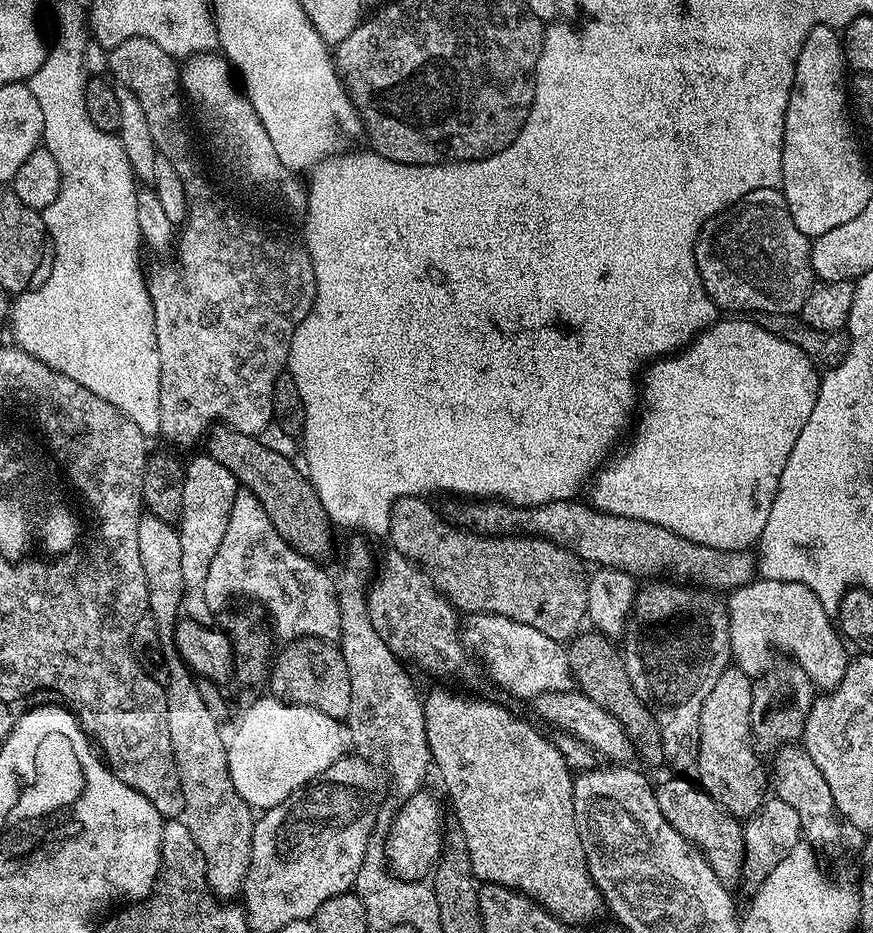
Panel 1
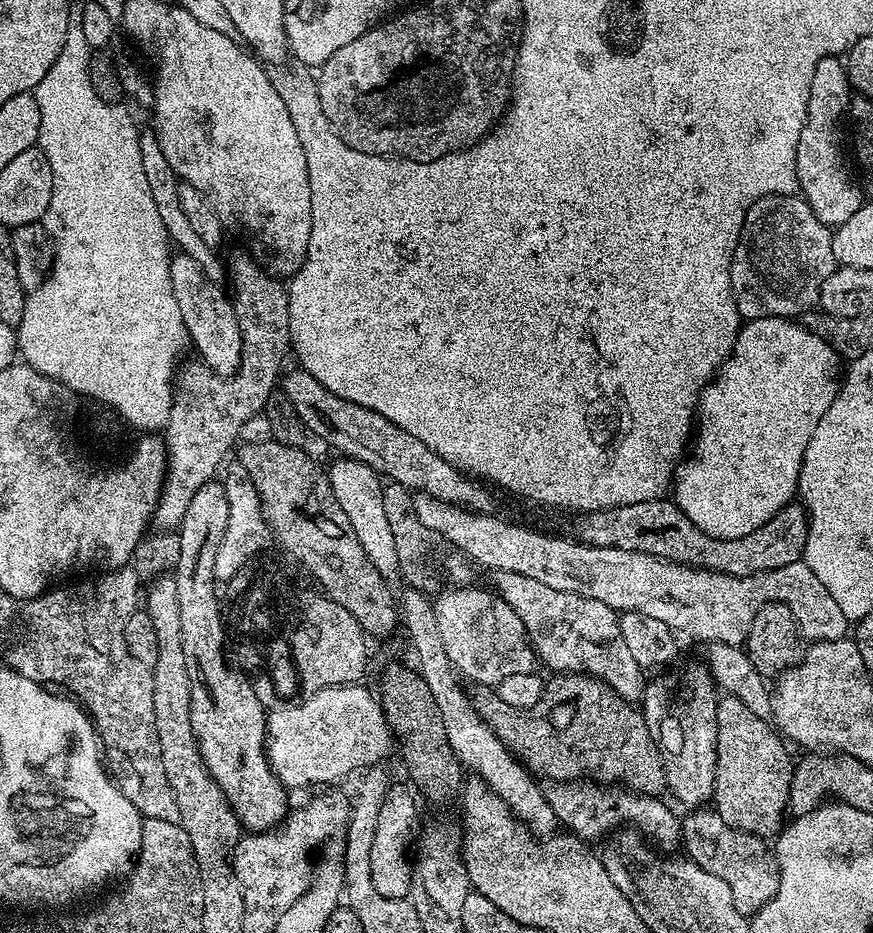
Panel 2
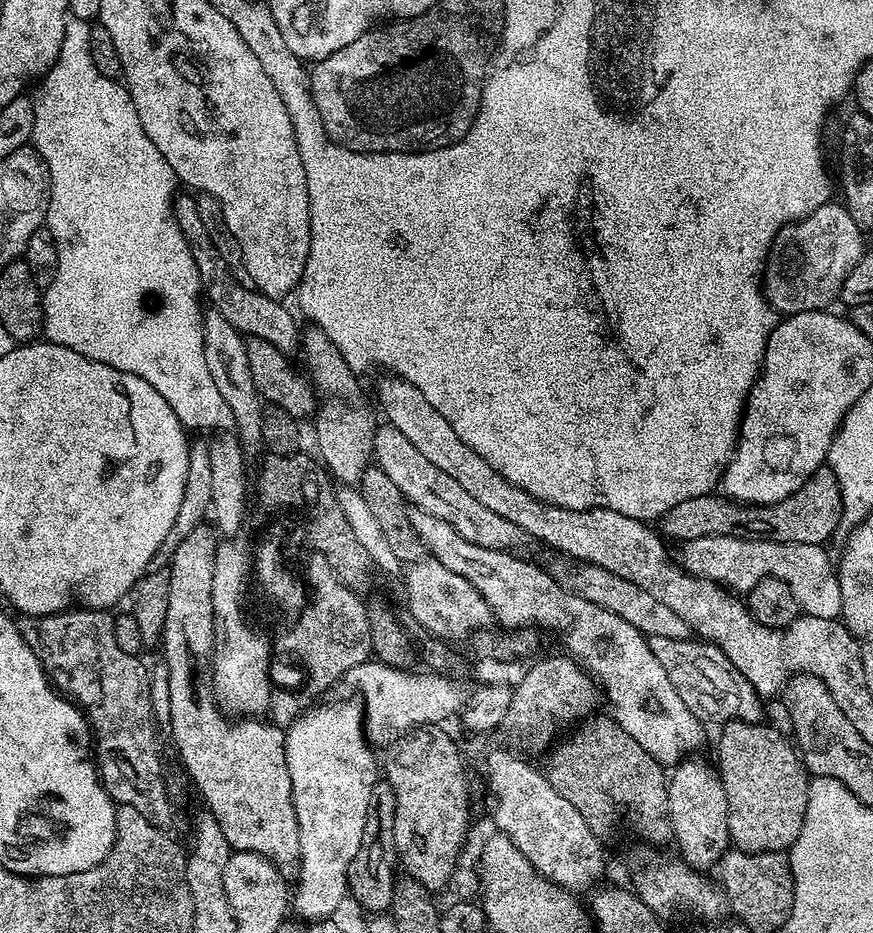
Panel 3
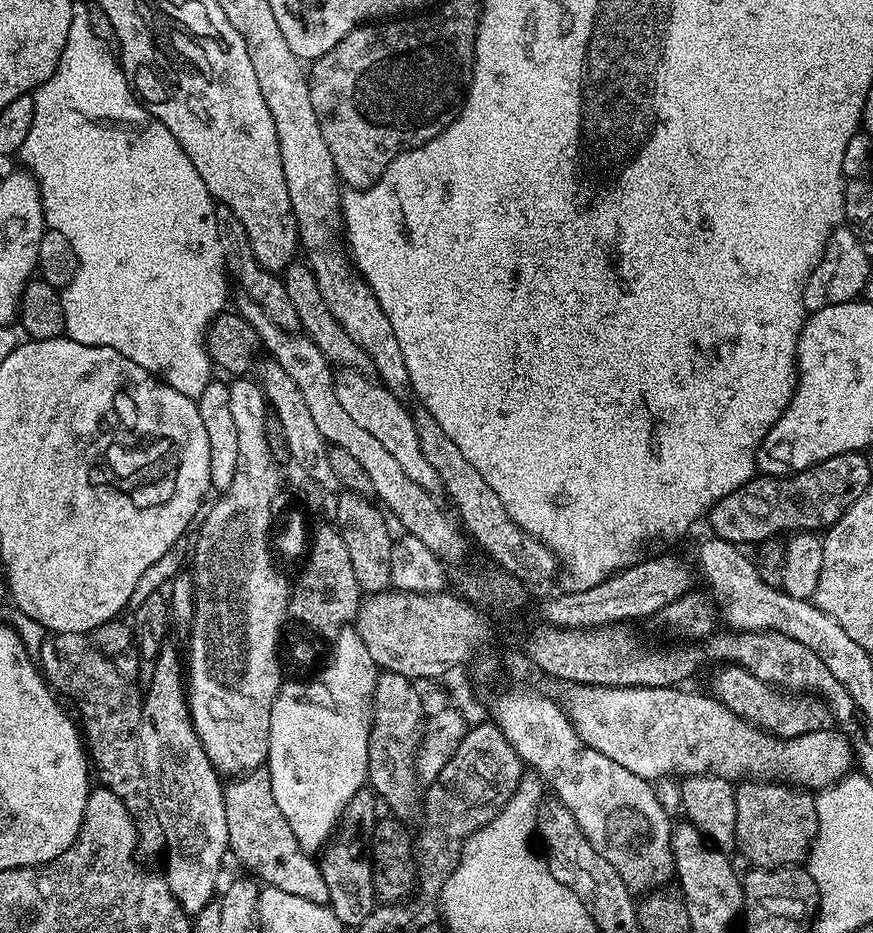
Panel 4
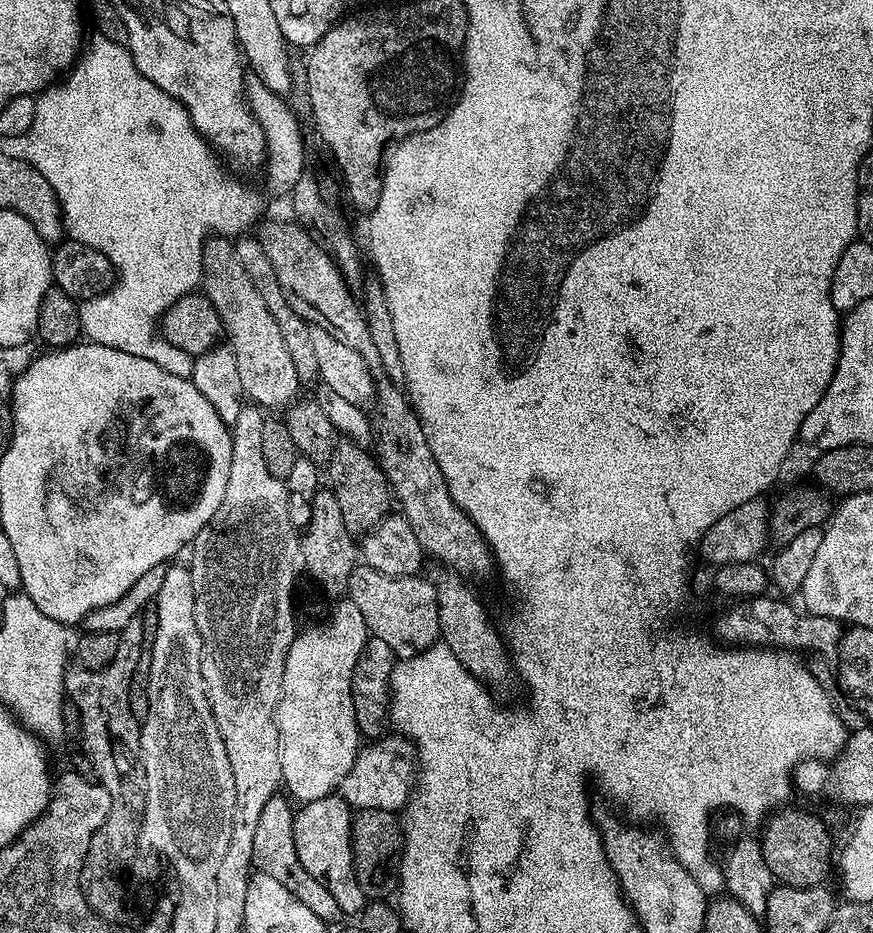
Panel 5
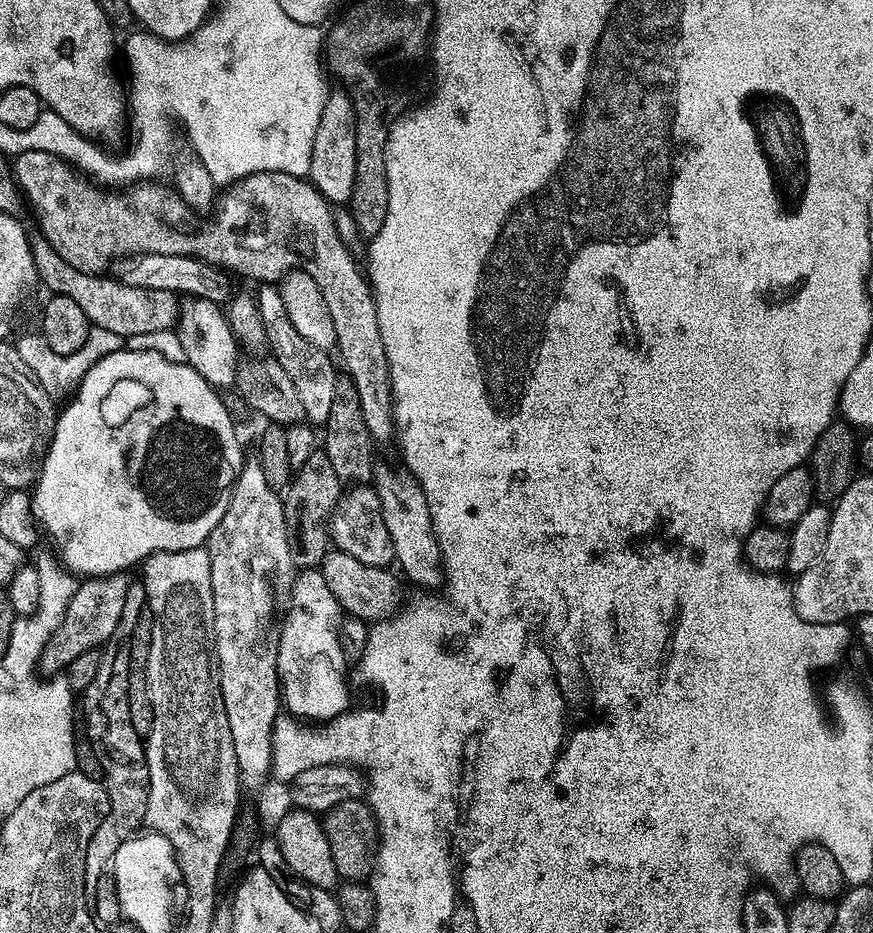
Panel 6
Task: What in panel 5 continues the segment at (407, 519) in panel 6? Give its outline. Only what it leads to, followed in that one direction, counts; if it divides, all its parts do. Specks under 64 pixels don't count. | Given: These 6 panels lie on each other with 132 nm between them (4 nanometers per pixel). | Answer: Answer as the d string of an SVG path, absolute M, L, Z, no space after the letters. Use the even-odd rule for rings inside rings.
M440 570L434 576L434 583L439 639L452 651L454 658L458 658L461 666L477 680L488 686L506 683L514 676L510 654L501 633L492 629L483 602L476 600L475 594L468 589L469 583L451 570Z

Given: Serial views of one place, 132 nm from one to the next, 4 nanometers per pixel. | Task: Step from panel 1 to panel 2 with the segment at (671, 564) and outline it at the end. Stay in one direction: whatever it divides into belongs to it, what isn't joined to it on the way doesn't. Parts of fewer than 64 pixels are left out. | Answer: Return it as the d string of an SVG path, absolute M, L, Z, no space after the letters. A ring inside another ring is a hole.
M299 366L293 368L293 372L285 371L282 376L282 390L286 394L286 398L290 398L290 403L294 405L294 411L298 413L298 418L302 418L305 429L311 435L313 432L318 439L325 440L330 447L337 448L340 451L337 453L341 457L361 460L363 464L370 466L378 474L383 474L385 477L388 475L387 479L391 483L401 484L403 488L409 489L413 493L432 496L435 500L467 508L474 512L487 513L491 509L488 508L492 504L491 494L486 489L479 488L474 484L470 480L472 478L461 471L457 465L442 459L433 448L428 448L426 442L422 442L414 434L402 430L402 426L382 418L382 414L378 414L374 409L358 406L346 398L338 398L338 394L326 390L326 386L322 386L306 369ZM668 498L634 502L630 506L617 508L605 506L597 512L577 515L575 519L575 539L585 544L634 550L663 560L673 560L675 564L707 568L710 572L725 572L731 576L752 576L756 572L769 572L803 559L808 537L807 512L798 502L788 504L774 518L758 526L758 530L750 530L750 534L733 540L707 536Z

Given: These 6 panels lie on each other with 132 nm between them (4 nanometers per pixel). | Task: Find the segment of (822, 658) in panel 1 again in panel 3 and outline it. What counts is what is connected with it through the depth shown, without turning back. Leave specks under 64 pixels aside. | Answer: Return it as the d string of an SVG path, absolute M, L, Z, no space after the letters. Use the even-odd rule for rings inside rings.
M391 426L377 427L372 434L372 455L375 467L382 469L390 482L398 486L398 490L405 501L413 508L420 508L426 514L432 514L434 518L442 518L442 522L450 522L466 542L474 542L474 546L486 546L490 550L509 552L516 550L522 539L522 533L513 522L508 522L499 514L494 514L486 506L482 506L449 475L434 466L429 459L421 455L417 449L398 430ZM703 536L693 540L685 540L679 545L679 563L686 573L700 577L701 580L710 580L716 585L723 586L736 594L747 594L752 587L758 585L762 578L773 576L786 582L794 598L800 603L803 615L814 618L837 619L841 615L842 594L840 593L840 578L834 567L834 560L828 557L828 548L821 545L783 544L774 540L757 540L742 536Z

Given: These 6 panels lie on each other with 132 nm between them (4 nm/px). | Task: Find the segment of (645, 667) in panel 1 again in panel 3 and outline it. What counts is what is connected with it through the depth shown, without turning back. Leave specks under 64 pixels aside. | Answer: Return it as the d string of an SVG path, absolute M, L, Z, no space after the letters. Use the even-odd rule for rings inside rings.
M685 758L680 761L679 764L675 765L671 769L670 775L668 776L668 817L670 818L670 826L672 827L672 840L674 844L677 844L679 855L684 861L687 862L692 868L697 870L708 870L708 867L719 865L721 857L724 853L729 851L730 848L730 826L728 825L728 807L726 806L726 790L722 786L717 769L713 767L711 763L703 764L702 761L696 760L700 758Z

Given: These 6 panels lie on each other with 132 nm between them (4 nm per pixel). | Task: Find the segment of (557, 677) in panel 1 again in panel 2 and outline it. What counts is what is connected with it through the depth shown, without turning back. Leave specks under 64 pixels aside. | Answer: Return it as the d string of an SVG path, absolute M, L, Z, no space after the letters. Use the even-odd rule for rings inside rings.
M448 586L435 597L432 609L453 668L472 684L497 685L510 674L526 674L537 667L536 649L528 641L522 618L495 591L473 586Z

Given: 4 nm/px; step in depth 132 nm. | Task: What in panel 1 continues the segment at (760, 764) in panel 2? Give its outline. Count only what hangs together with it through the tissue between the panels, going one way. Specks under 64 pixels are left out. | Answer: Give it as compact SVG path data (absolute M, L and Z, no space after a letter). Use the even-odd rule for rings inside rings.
M729 666L725 668L722 678L718 678L718 682L714 682L714 690L710 690L710 694L706 697L706 702L702 702L702 714L700 715L700 725L698 726L698 754L696 755L696 767L694 769L695 779L698 781L701 788L710 794L710 798L714 798L714 802L718 802L734 817L749 818L764 804L766 800L766 793L764 794L764 772L766 776L766 768L760 765L761 757L758 755L757 749L754 747L752 738L752 723L750 722L750 706L752 705L752 690L754 687L753 677L746 675L741 668Z

